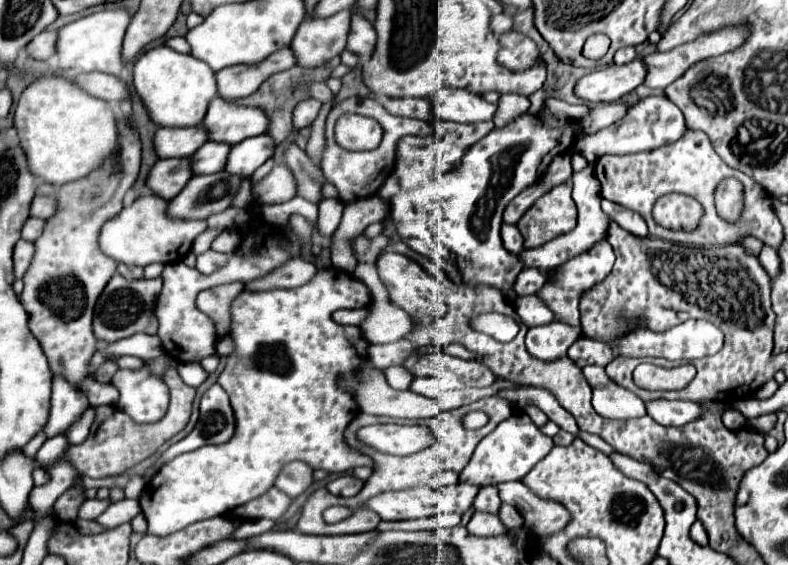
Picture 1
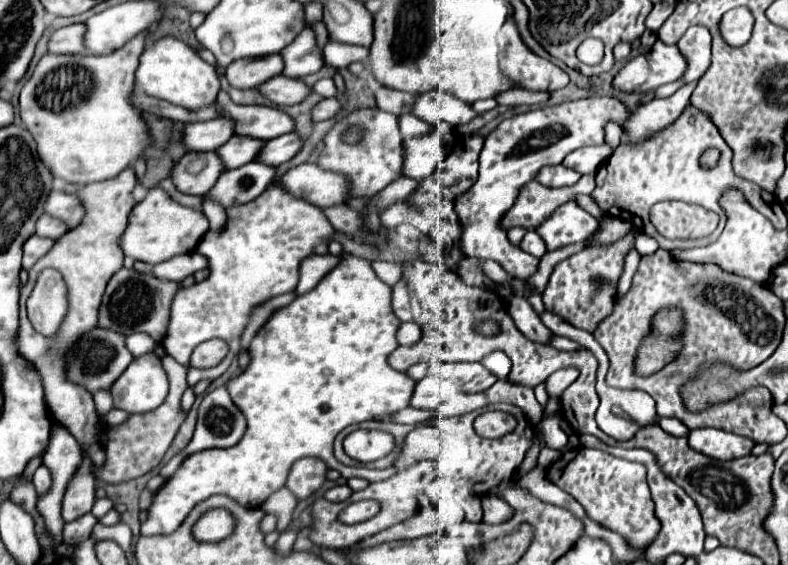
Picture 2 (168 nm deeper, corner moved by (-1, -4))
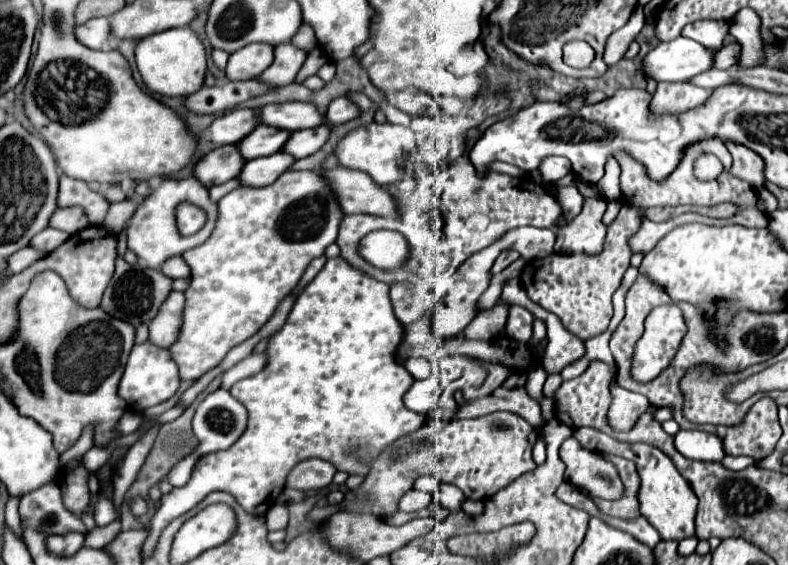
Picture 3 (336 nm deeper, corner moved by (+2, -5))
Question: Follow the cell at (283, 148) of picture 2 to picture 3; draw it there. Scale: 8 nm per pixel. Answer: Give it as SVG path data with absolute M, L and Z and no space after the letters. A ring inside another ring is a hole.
M318 125L316 129L302 129L302 131L294 131L290 135L290 139L284 143L282 151L292 155L294 159L302 159L308 157L312 153L316 153L328 139L330 127L328 125Z

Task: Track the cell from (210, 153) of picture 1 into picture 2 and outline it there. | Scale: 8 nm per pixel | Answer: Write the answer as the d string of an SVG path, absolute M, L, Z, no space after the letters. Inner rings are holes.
M233 136L225 146L221 146L217 150L217 154L225 162L227 170L231 170L231 168L239 168L239 166L243 166L243 164L247 164L251 160L257 160L263 144L265 142L257 142L257 138Z

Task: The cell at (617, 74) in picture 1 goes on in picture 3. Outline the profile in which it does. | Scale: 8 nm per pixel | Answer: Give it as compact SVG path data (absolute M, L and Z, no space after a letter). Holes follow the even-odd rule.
M688 37L660 43L642 59L642 73L654 81L688 81L710 69L712 53Z

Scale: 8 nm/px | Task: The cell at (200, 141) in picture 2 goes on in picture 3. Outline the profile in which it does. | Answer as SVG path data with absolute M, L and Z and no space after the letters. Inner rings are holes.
M234 109L212 121L212 125L208 127L208 139L216 147L234 145L254 127L258 127L258 117L254 109Z

